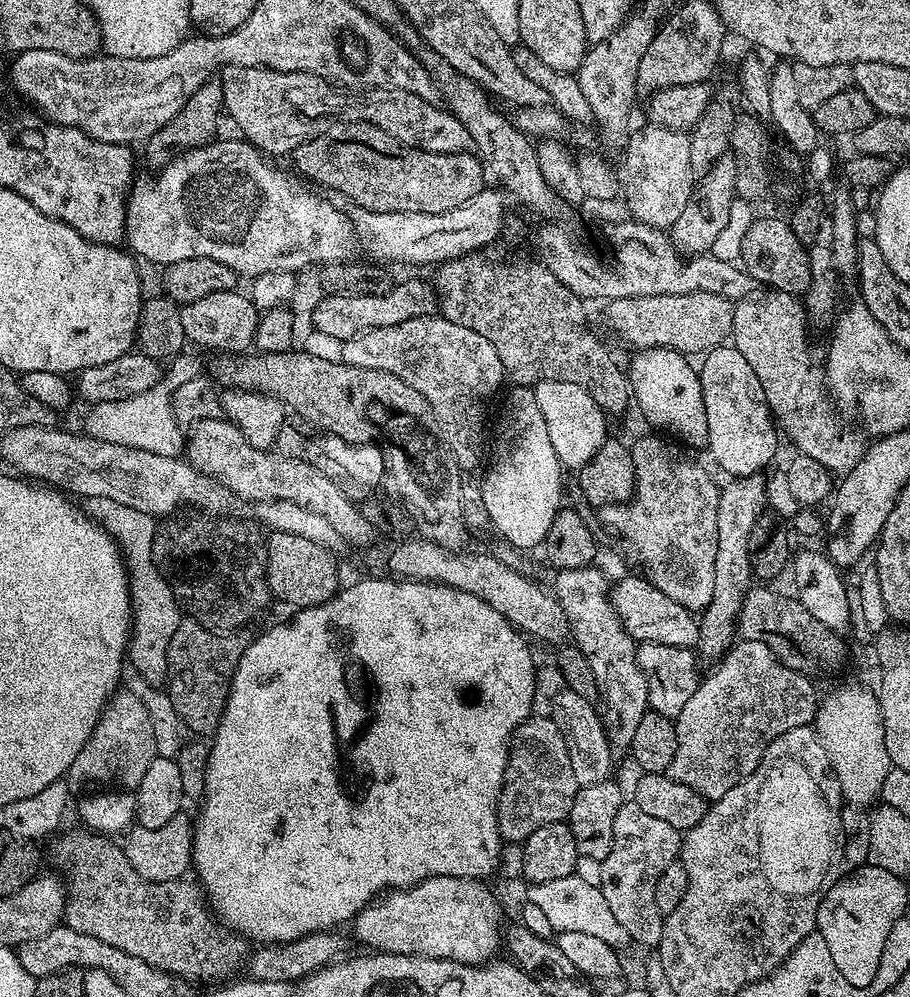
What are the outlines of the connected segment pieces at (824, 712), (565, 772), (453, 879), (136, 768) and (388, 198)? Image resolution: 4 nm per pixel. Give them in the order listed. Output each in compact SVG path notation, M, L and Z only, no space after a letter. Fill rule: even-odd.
M851 686L852 688L840 688L832 692L828 697L819 701L816 709L814 727L822 746L826 746L826 754L832 763L832 773L840 783L840 794L843 803L848 806L867 809L868 804L877 803L883 790L883 782L886 781L887 772L893 768L890 755L886 752L885 739L883 737L882 716L879 710L877 695L867 686Z
M539 714L525 720L523 724L516 727L516 733L508 742L508 769L504 772L500 801L496 803L496 821L500 827L501 841L519 844L530 834L534 834L538 826L567 821L577 791L574 770L570 770L570 754L566 750L566 742L556 723L547 715L539 716Z
M430 876L415 888L381 894L357 914L356 936L373 953L393 952L483 966L502 948L500 904L484 884L483 879L471 876Z
M117 691L104 706L100 721L94 726L86 746L78 750L78 758L70 766L66 777L73 789L135 790L157 756L154 733L147 716L149 705L132 692Z
M371 122L336 124L333 128L318 133L317 136L309 135L304 143L298 145L296 151L291 153L290 160L296 163L297 170L301 172L299 175L305 181L313 185L321 184L316 185L321 189L333 188L334 191L341 192L346 199L353 200L356 208L365 208L371 212L442 214L454 210L454 206L462 206L466 198L474 198L474 194L478 194L486 184L484 180L486 168L479 155L468 150L434 154L411 148L399 144L393 136L386 134L386 130Z

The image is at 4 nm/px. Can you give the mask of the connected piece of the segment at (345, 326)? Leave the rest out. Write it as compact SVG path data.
M404 280L393 283L386 294L373 296L329 296L319 297L316 309L312 312L312 328L317 333L329 335L341 342L349 340L354 334L365 332L378 326L396 326L410 318L431 316L437 311L438 301L433 285L424 280Z

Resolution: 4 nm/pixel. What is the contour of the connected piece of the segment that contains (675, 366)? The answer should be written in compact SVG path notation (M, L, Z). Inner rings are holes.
M641 348L633 356L636 357L626 364L626 368L630 373L630 396L635 403L636 400L640 403L641 414L654 427L665 428L669 437L678 438L681 445L703 445L706 433L702 386L699 383L699 371L688 361L691 359L672 348Z

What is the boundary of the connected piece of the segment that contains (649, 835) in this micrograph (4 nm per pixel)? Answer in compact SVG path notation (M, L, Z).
M628 802L618 810L618 818L614 818L614 846L610 854L606 854L606 858L600 861L599 887L602 890L602 898L606 898L606 906L610 906L614 918L618 918L618 923L626 929L629 941L633 945L641 944L646 948L645 950L656 950L660 947L665 916L660 913L654 902L654 890L658 878L662 878L662 870L666 870L666 866L677 863L681 839L682 833L674 826L661 822L659 818L654 818L637 808L635 803Z

